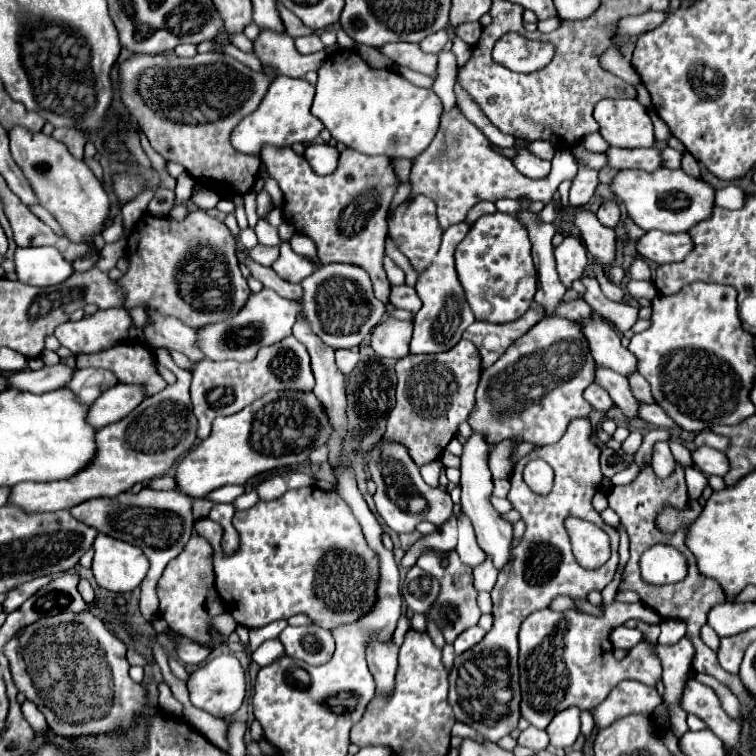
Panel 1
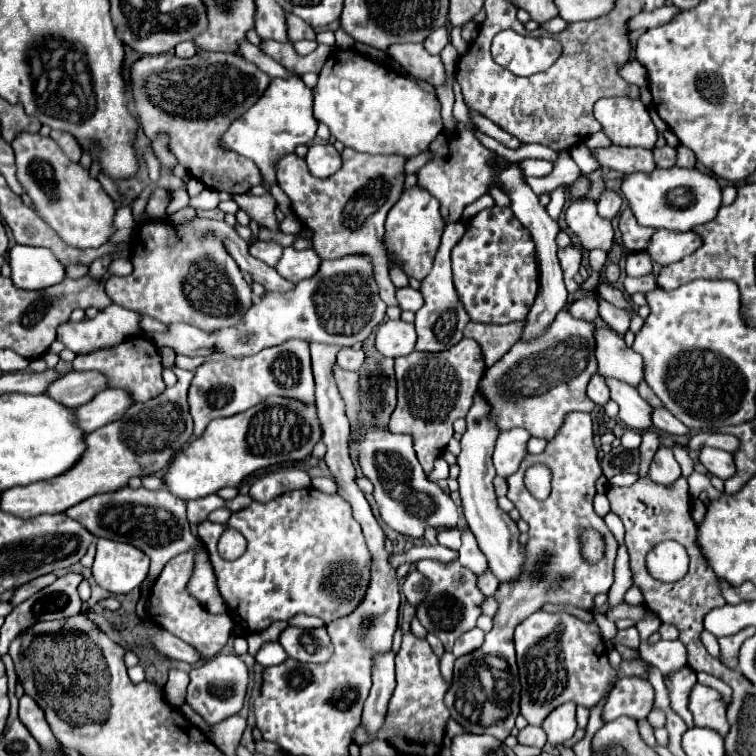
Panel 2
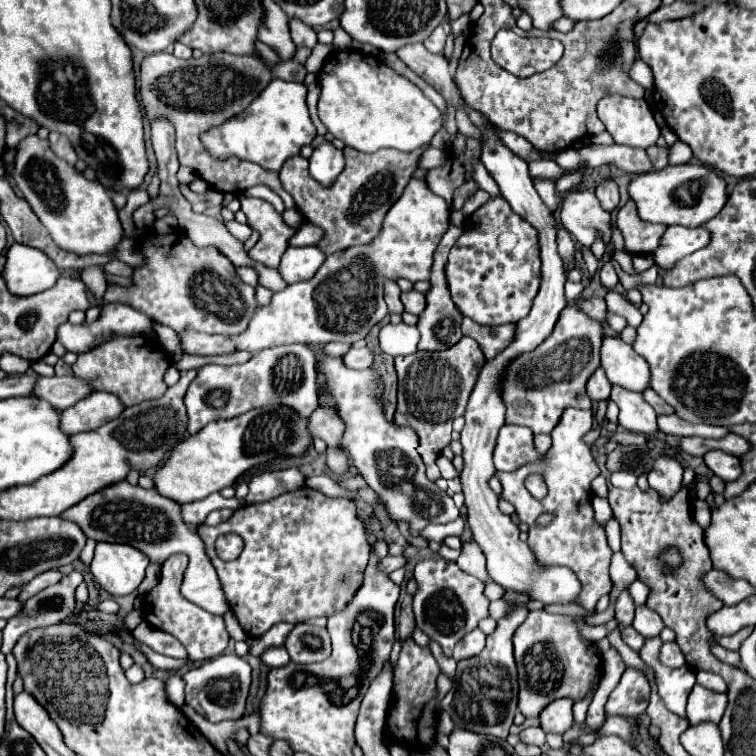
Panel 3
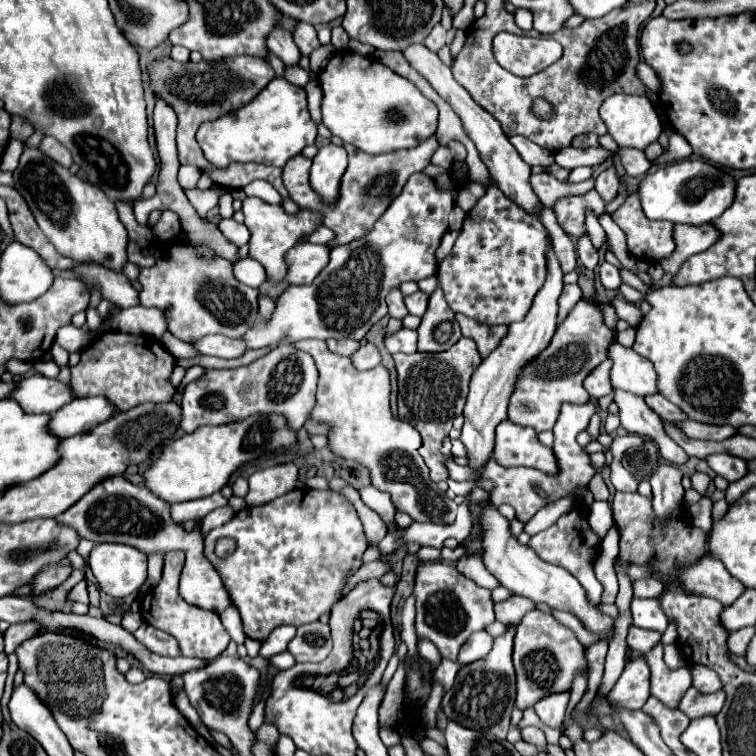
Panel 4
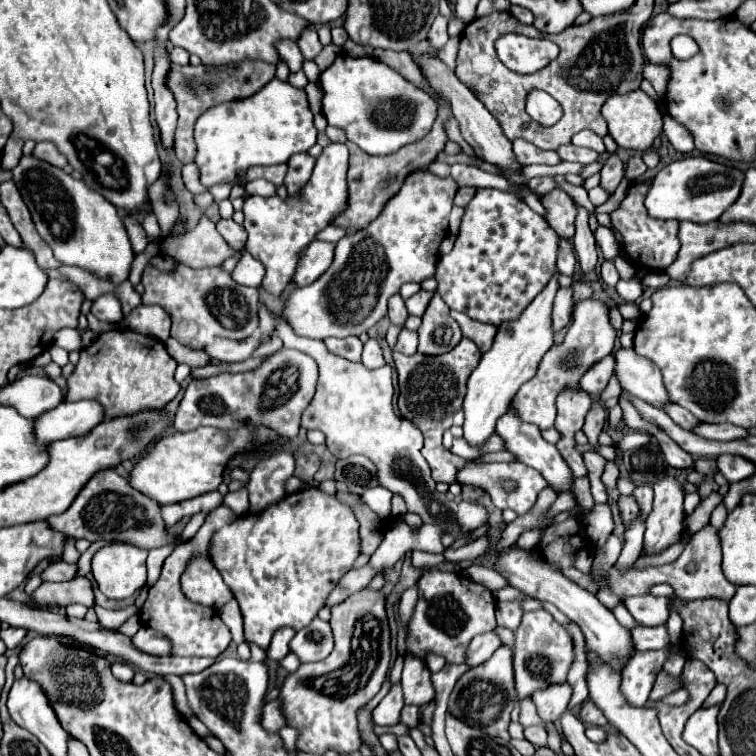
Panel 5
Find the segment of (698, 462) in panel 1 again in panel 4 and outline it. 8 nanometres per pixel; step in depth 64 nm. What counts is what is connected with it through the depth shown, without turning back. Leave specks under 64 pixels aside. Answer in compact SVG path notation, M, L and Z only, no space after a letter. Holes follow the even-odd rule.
M724 452L720 454L710 454L706 458L708 466L722 478L726 478L728 482L734 482L734 480L740 480L744 474L746 474L746 462L736 458L736 456L728 456Z

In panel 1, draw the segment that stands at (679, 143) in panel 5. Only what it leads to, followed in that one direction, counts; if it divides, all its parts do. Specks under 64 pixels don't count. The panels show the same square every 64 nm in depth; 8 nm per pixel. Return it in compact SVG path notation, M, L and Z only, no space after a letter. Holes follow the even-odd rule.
M684 154L682 156L682 170L686 172L686 174L690 174L692 178L700 178L702 174L700 174L700 166L698 166L698 162L692 158L692 154Z

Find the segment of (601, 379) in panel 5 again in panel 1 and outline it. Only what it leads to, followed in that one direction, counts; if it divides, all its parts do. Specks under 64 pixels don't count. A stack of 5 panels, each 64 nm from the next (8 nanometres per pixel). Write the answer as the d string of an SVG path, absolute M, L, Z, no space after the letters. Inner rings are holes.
M590 384L590 386L584 390L584 398L590 402L590 406L592 406L596 412L602 412L602 414L606 414L606 412L614 406L614 402L612 402L612 398L608 396L608 392L606 392L604 388L596 386L596 384Z

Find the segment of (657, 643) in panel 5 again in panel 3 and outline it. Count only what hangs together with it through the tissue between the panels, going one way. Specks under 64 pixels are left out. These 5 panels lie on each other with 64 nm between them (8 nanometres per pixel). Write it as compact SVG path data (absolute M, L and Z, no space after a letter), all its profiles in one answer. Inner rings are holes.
M626 626L624 630L622 630L622 640L632 648L632 650L640 650L642 648L642 644L644 644L644 636L640 636L632 626Z

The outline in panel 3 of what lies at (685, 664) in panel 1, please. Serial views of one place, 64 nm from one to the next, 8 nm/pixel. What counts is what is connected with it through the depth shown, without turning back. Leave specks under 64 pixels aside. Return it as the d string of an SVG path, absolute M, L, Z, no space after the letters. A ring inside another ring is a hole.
M664 642L660 648L660 662L668 668L680 668L686 664L684 654L676 642Z

